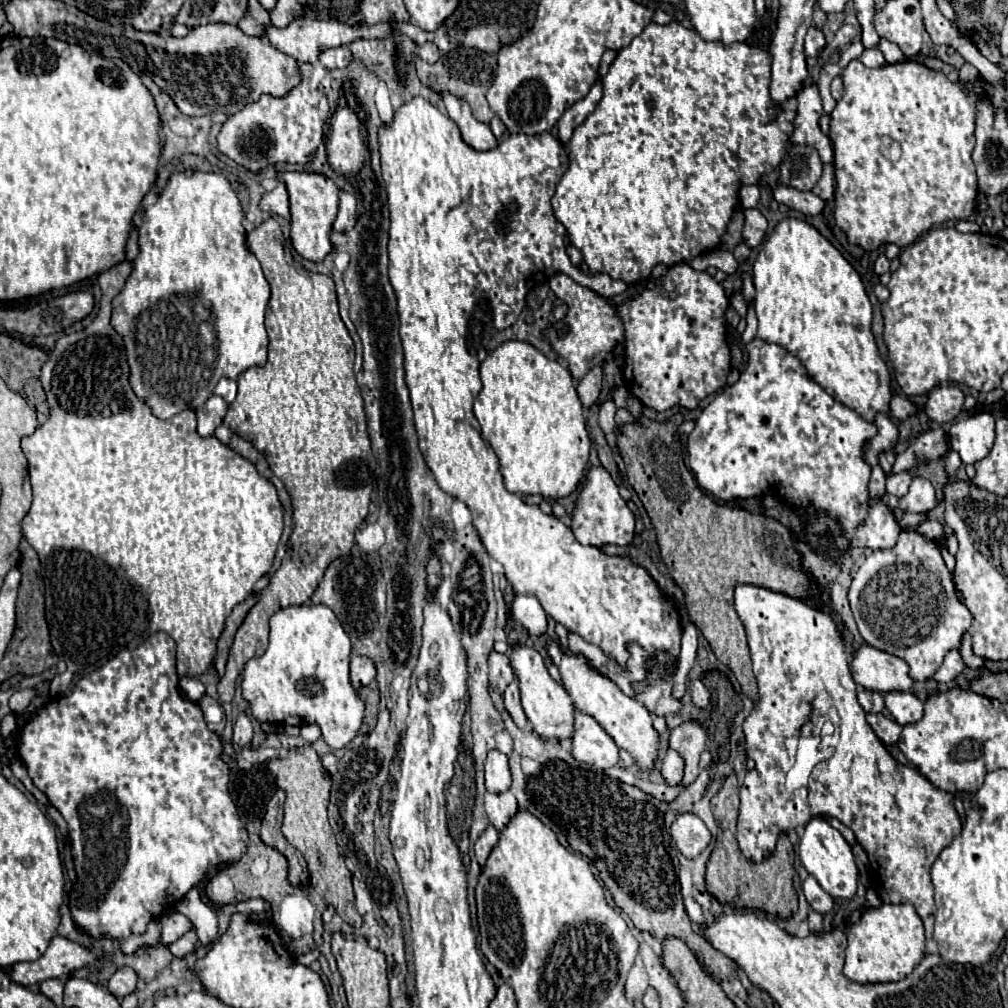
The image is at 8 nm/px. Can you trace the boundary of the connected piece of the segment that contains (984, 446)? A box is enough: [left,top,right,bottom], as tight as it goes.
[948,413,994,463]

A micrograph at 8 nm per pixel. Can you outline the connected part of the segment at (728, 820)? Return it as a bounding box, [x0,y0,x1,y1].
[706,777,798,919]

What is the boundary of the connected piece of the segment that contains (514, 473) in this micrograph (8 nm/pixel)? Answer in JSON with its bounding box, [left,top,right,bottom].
[474,341,590,499]

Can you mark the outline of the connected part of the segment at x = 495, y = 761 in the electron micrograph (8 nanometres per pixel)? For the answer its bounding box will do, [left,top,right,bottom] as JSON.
[486,749,510,793]

